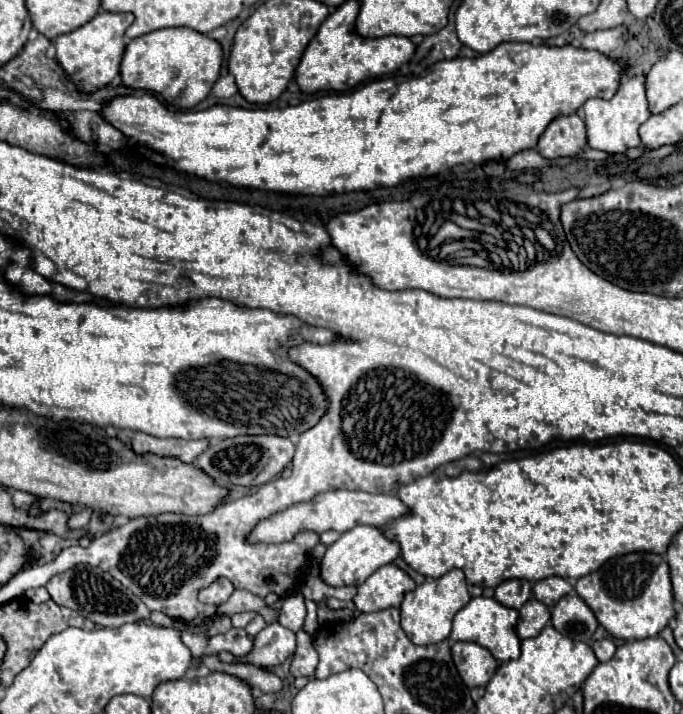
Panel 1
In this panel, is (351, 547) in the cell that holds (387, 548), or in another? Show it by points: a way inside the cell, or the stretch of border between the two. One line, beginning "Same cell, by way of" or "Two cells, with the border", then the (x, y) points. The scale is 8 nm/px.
Same cell, by way of (380, 558), (358, 556)

